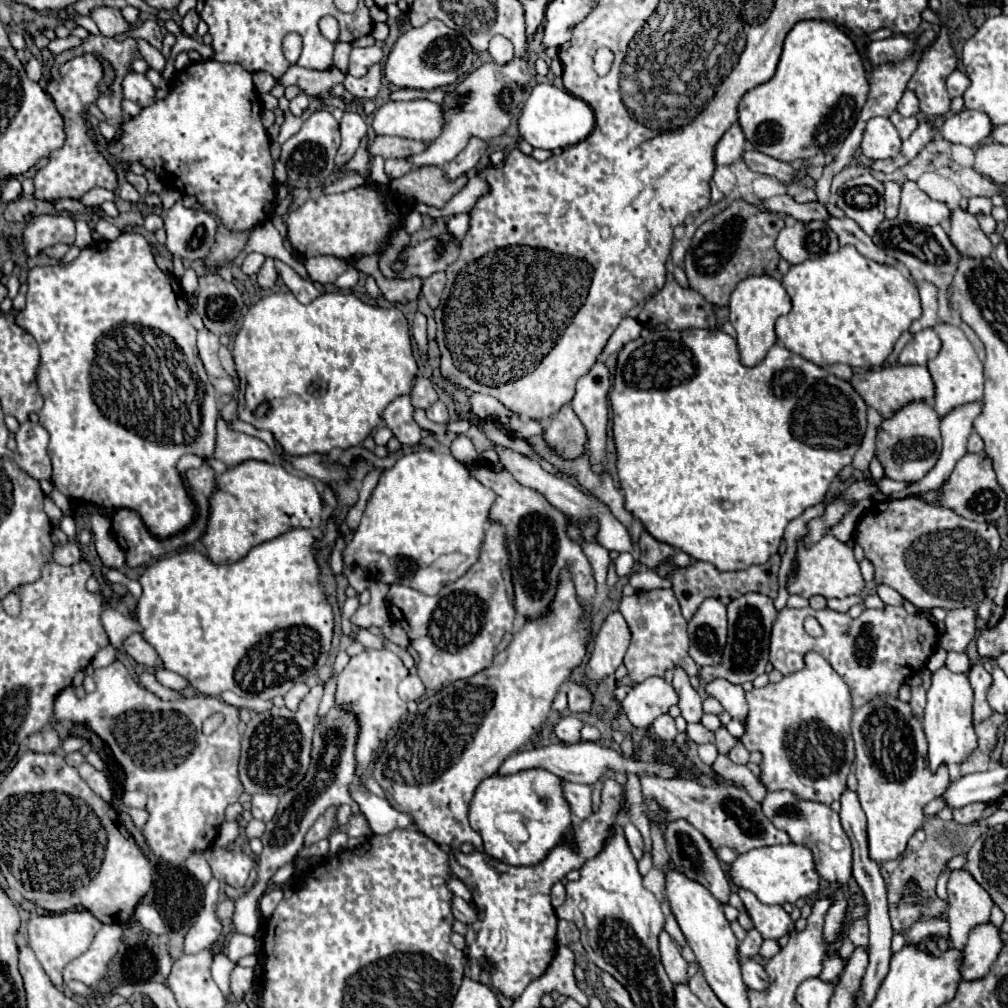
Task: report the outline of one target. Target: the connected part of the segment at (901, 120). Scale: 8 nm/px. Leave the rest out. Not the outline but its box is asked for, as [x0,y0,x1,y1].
[890,112,918,140]

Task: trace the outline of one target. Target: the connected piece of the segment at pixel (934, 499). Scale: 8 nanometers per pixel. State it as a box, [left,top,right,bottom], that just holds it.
[914,454,1006,522]

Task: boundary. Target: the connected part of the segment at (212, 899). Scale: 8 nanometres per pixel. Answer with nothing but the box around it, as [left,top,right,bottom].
[184,878,222,954]

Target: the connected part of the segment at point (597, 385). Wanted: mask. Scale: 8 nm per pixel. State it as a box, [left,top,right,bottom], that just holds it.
[572,362,610,472]

